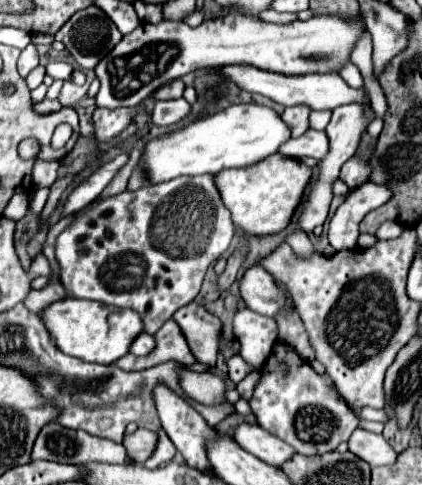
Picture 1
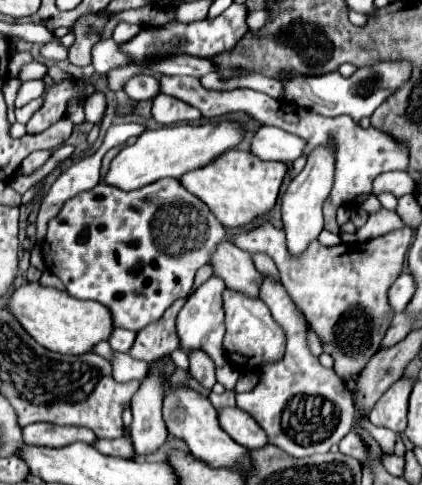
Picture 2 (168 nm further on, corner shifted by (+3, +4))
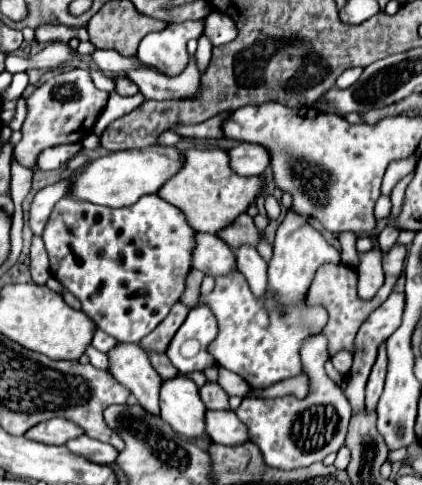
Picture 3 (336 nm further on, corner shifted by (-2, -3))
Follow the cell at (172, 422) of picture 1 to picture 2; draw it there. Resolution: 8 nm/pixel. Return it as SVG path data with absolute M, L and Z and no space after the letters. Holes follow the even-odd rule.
M113 352L111 370L113 370L113 380L129 382L129 380L135 380L135 378L137 380L145 378L147 370L149 370L149 364L131 358L127 352Z

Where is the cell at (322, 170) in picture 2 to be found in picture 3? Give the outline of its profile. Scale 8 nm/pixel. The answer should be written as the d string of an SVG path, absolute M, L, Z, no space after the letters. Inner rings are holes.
M288 209L274 239L274 257L268 263L270 295L266 299L256 299L250 293L246 279L240 273L232 273L216 279L214 291L200 297L200 303L208 303L218 319L220 331L210 345L216 361L240 375L252 387L268 387L276 381L300 375L300 343L304 341L304 335L322 331L328 317L322 307L304 305L304 295L314 279L314 273L324 263L340 263L340 251L308 223L306 215ZM276 303L286 307L286 315L278 313Z

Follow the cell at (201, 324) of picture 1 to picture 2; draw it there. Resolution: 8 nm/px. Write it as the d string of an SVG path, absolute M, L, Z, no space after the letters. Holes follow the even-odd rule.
M195 350L195 352L189 352L189 362L191 362L189 374L191 374L203 388L211 390L213 384L215 384L215 364L213 364L213 360L211 360L207 354Z

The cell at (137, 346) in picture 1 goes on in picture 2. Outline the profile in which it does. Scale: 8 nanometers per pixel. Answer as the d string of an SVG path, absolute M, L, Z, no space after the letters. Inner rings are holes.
M115 328L115 330L111 332L111 336L107 338L109 346L111 346L113 350L117 350L117 352L129 352L133 340L135 340L135 332L123 330L123 328Z

